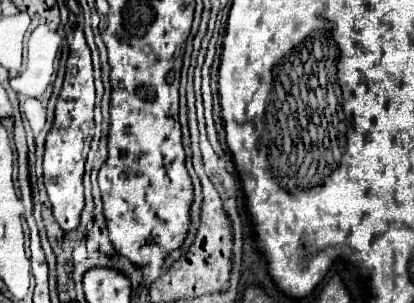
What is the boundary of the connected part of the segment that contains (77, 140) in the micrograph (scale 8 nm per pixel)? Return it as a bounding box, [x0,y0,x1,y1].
[43,26,95,232]

